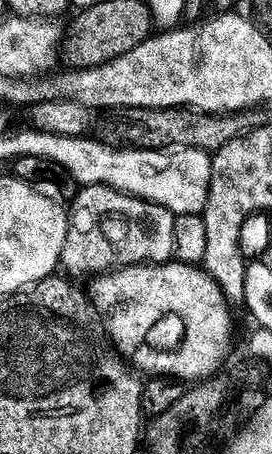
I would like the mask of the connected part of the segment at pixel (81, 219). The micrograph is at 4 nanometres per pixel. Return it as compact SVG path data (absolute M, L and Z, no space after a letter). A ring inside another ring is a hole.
M86 185L71 203L67 243L63 247L61 265L66 269L66 274L74 273L81 277L84 273L101 275L114 267L174 260L176 222L177 217L167 211L167 207L129 193L120 193L106 185Z

